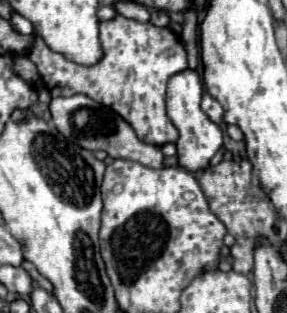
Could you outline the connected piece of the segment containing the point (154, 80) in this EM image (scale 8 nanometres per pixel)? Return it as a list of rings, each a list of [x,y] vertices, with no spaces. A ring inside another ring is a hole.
[[[116,16],[114,20],[100,22],[100,42],[104,58],[94,66],[80,66],[66,60],[62,54],[52,52],[42,38],[36,38],[28,58],[36,64],[44,86],[52,96],[84,94],[114,112],[118,112],[138,134],[138,138],[152,146],[164,146],[176,142],[178,132],[166,116],[166,86],[172,74],[188,68],[186,48],[170,28],[158,28],[150,22],[128,20]]]

